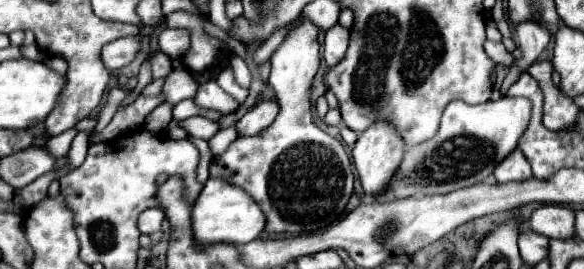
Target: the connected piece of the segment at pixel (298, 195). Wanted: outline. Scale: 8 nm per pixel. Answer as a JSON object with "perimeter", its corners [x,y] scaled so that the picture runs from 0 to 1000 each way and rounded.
{"perimeter":[[[515,67],[515,82],[495,112],[464,208],[461,312],[474,342],[481,401],[471,454],[440,506],[402,520],[358,625],[361,654],[389,654],[437,736],[457,803],[454,862],[464,870],[505,877],[567,840],[584,810],[604,714],[601,602],[591,543],[536,454],[529,342],[546,253],[543,134],[546,104],[526,67]]]}

